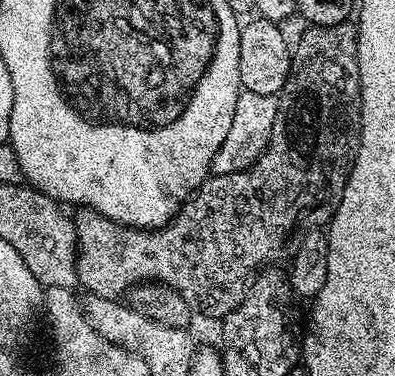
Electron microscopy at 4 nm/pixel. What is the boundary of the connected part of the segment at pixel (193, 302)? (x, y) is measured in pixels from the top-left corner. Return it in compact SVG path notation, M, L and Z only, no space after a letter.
M350 21L323 27L310 25L305 29L307 31L299 37L298 43L296 39L293 44L288 81L277 96L278 115L272 125L272 137L264 153L247 171L231 175L211 174L164 227L123 227L89 209L79 210L79 215L73 216L78 238L77 282L80 287L82 283L86 293L96 299L117 300L135 283L163 283L176 289L195 312L203 311L215 321L221 321L228 312L241 305L248 290L246 274L249 271L257 272L273 264L270 262L281 257L290 238L293 240L299 233L317 231L329 224L362 148L358 29Z

